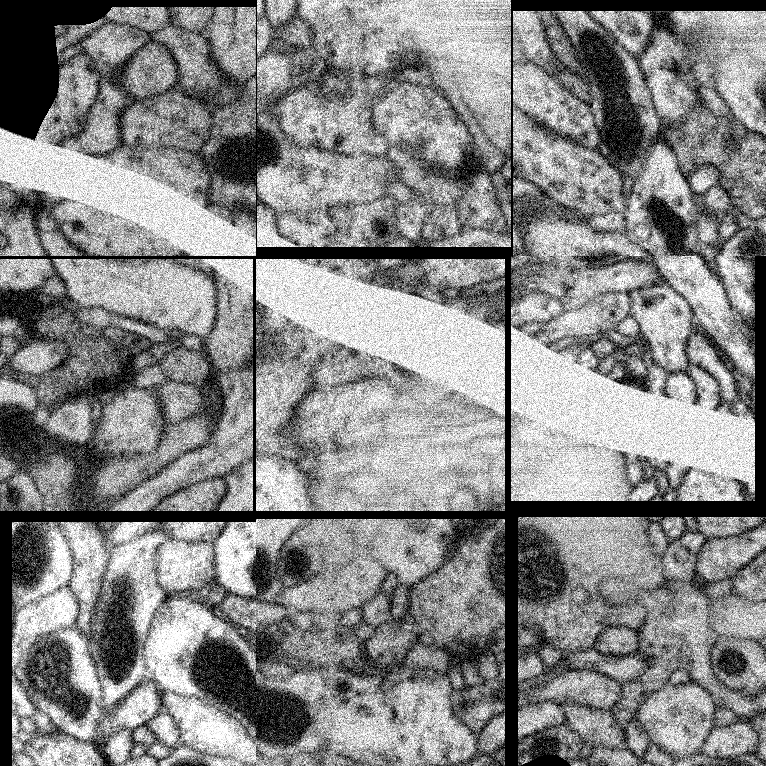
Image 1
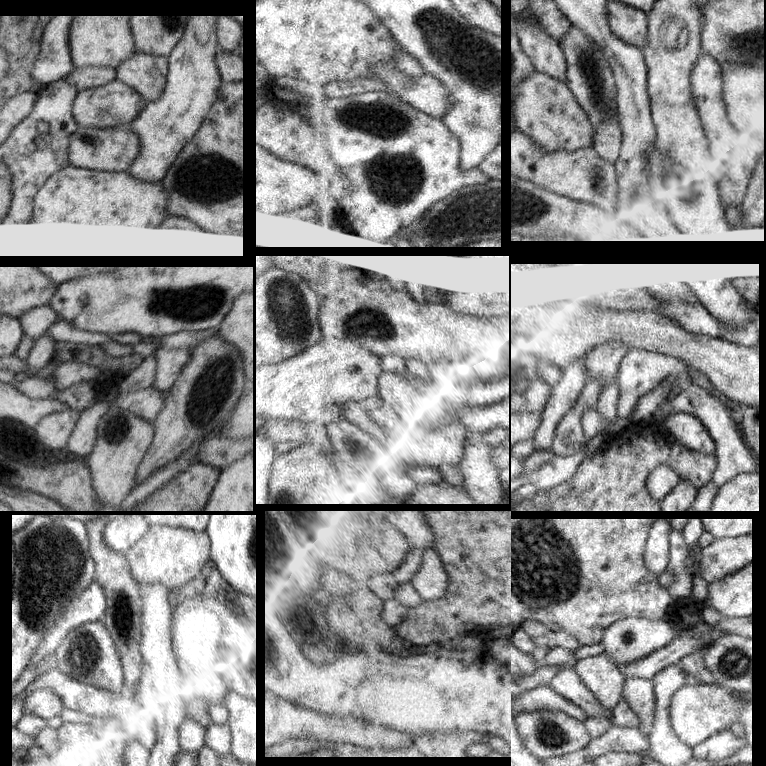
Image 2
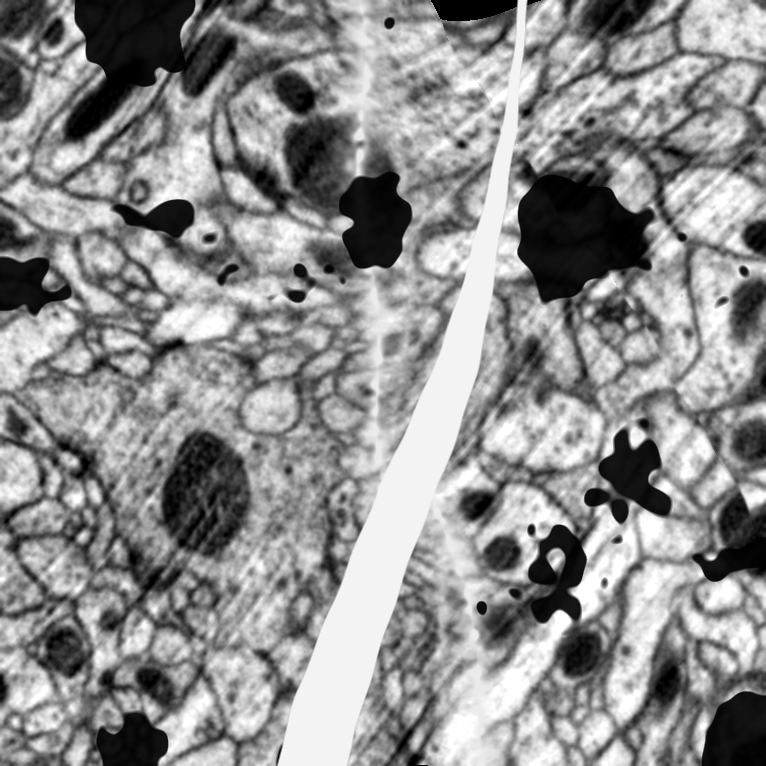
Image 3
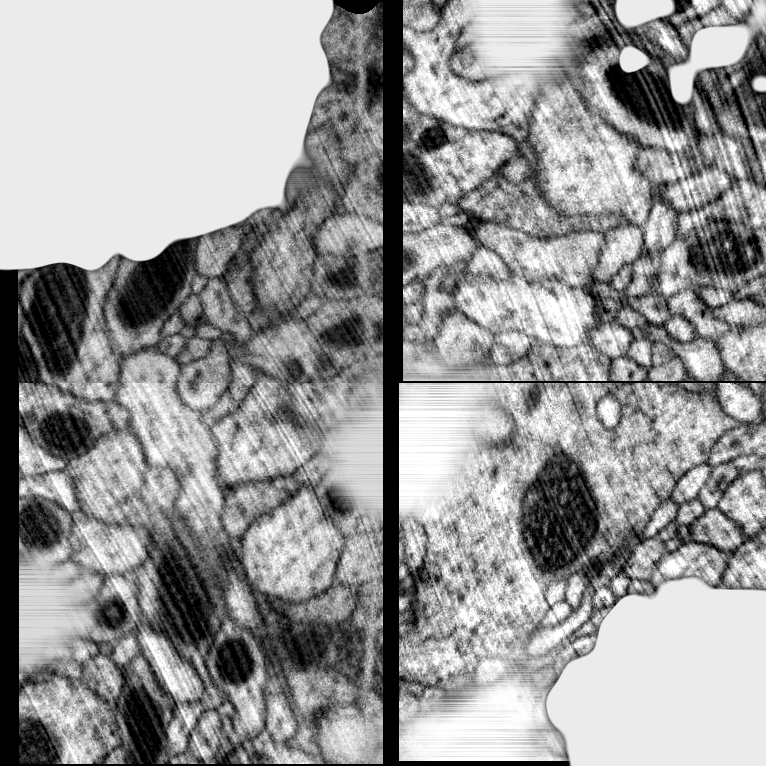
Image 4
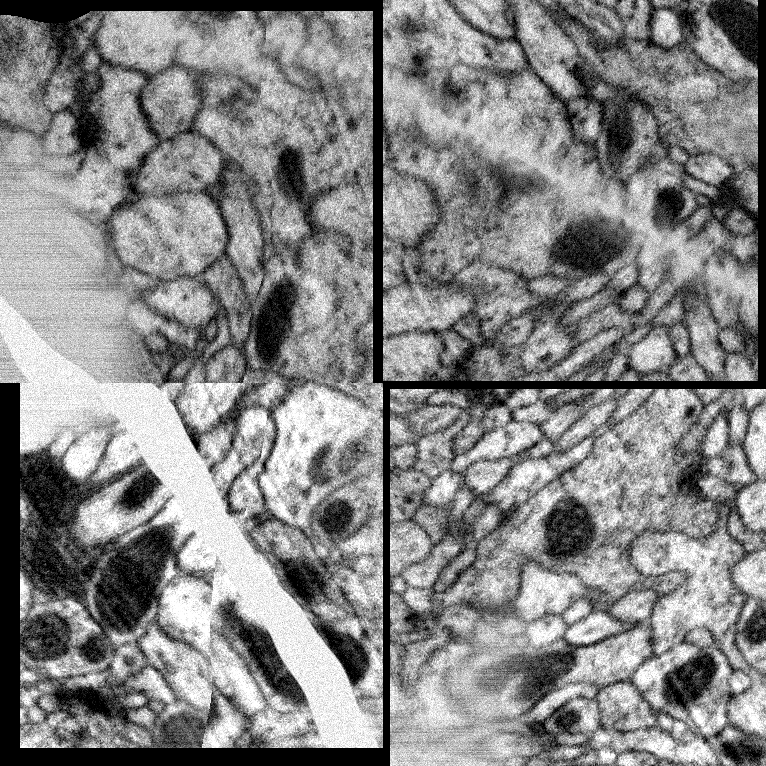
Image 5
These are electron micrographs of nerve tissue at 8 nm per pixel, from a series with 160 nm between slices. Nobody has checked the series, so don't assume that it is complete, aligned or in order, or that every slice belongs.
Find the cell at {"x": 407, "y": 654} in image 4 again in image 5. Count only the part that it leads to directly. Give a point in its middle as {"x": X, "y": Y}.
{"x": 589, "y": 516}

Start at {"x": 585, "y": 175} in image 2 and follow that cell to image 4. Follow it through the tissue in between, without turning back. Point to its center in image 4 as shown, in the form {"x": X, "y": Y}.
{"x": 711, "y": 184}

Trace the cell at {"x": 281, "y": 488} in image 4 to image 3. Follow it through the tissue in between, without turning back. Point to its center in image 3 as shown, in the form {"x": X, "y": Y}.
{"x": 576, "y": 490}

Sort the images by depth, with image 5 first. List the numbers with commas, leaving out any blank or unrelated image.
5, 1, 2, 3, 4

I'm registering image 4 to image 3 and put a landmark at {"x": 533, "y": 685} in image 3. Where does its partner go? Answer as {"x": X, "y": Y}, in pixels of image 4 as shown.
{"x": 270, "y": 701}

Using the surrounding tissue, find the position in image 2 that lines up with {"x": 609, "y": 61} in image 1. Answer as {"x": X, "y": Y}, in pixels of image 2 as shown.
{"x": 596, "y": 50}

